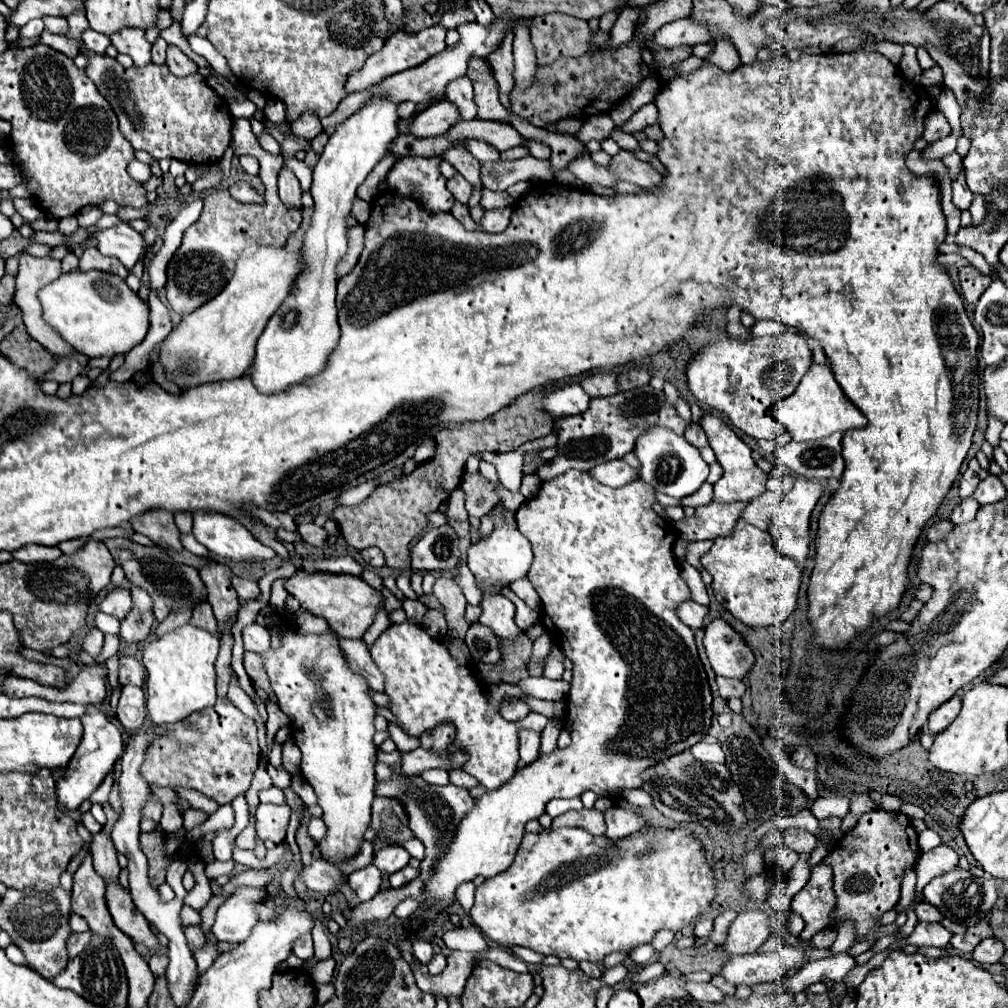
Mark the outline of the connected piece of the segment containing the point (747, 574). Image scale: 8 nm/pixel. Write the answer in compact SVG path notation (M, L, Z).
M738 519L732 535L714 539L714 545L700 561L714 579L712 591L716 601L738 621L750 627L782 625L794 611L802 569L792 559L780 557L768 531L760 531L744 519Z

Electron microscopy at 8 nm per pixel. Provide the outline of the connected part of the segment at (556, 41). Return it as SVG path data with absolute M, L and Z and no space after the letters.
M550 13L550 15L536 17L536 21L530 25L530 35L532 35L532 43L534 43L534 49L536 49L536 59L538 59L540 67L550 65L552 61L558 61L562 57L580 57L588 51L592 41L600 49L604 49L604 45L610 39L610 35L606 35L602 31L592 35L590 27L584 19L576 19L576 17L570 17L570 15L564 15L564 13Z

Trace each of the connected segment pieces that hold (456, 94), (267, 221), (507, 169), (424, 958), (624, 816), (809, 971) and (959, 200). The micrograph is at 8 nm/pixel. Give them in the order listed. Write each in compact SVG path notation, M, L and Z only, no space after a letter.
M466 75L460 77L460 79L454 79L452 83L448 83L446 99L458 107L462 119L474 119L476 117L476 103L474 103L472 81Z
M236 119L232 127L234 135L234 149L236 155L240 151L248 151L252 157L258 159L260 165L259 176L265 185L264 203L238 203L230 197L228 189L218 189L216 193L204 199L204 211L200 219L184 233L182 245L176 249L174 257L168 263L168 283L166 283L166 299L170 307L184 315L190 315L200 305L216 297L228 279L232 277L234 263L238 255L248 245L284 245L288 235L294 233L302 223L302 211L290 209L278 197L277 178L282 169L282 155L272 155L258 145L256 135L252 133L248 119Z
M524 157L508 163L482 163L482 185L490 191L506 191L518 181L528 181L532 177L540 181L554 181L554 171L550 161Z
M414 939L412 941L412 951L414 951L414 955L416 955L416 959L420 963L428 963L432 959L432 955L434 955L432 945L428 941L424 941L424 939Z
M618 805L610 807L606 813L606 837L608 839L624 839L628 835L636 835L642 829L642 819L636 813L630 813Z
M842 951L842 953L830 955L826 959L806 963L794 977L784 977L776 983L756 985L756 987L752 987L752 991L758 993L758 995L786 991L786 989L790 989L794 993L800 993L800 991L806 991L812 983L818 983L818 981L824 981L824 979L832 981L834 985L844 985L846 987L846 977L854 967L858 967L856 957L850 955L848 951Z
M964 169L958 173L958 177L952 181L952 201L958 209L968 209L970 207L970 201L972 201L972 195L968 191L968 185L966 185L966 179L964 179Z

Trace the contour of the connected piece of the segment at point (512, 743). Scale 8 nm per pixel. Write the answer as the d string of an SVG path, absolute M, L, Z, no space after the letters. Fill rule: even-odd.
M416 623L390 625L370 649L374 663L386 675L386 691L392 699L390 711L402 723L408 735L418 737L422 731L450 721L456 725L456 745L466 749L470 759L464 763L464 771L470 773L486 789L496 789L506 783L518 767L518 729L528 727L542 731L546 717L540 713L528 713L526 719L508 723L498 711L494 711L486 697L484 685L478 681L472 667L460 667L448 653L446 645L432 639Z

